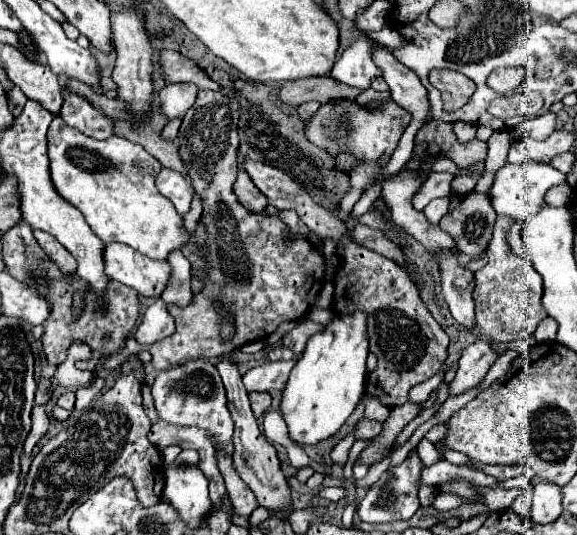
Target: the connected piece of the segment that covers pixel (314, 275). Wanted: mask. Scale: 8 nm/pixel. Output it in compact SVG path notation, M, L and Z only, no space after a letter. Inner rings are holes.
M199 90L195 106L189 108L179 128L179 154L183 156L183 164L187 164L187 176L203 204L201 224L207 230L203 252L207 252L207 264L211 268L207 270L207 288L193 294L187 306L167 306L171 316L177 316L177 328L171 336L147 348L151 354L157 348L161 350L161 354L153 354L153 366L157 370L167 370L195 358L215 360L243 344L267 338L279 324L303 318L315 304L325 282L325 258L307 238L287 240L289 228L283 220L267 218L239 204L233 192L239 148L237 122L239 106L233 98L217 90ZM223 308L235 312L235 336L227 344L219 340L219 312Z

